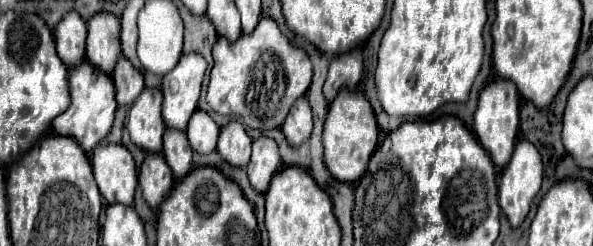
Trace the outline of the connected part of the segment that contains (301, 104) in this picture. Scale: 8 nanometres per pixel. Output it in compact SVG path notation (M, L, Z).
M300 98L292 110L288 112L284 124L282 124L282 132L288 140L290 146L300 146L304 140L310 138L310 132L312 132L312 112L310 112L310 106L308 106L308 100L306 98Z

